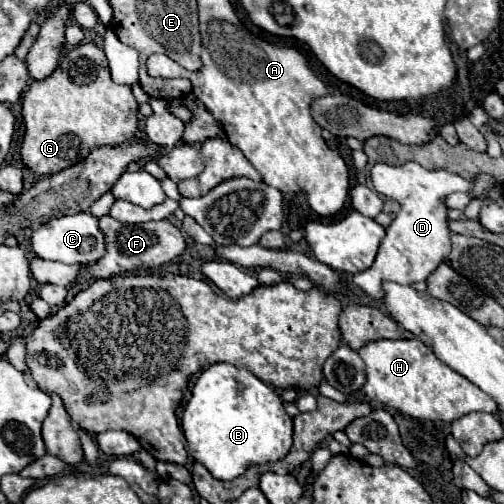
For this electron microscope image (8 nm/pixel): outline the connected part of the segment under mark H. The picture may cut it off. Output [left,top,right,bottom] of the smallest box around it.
[359,340,497,422]

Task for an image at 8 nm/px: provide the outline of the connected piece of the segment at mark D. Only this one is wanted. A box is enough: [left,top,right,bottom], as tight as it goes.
[353,162,471,300]

